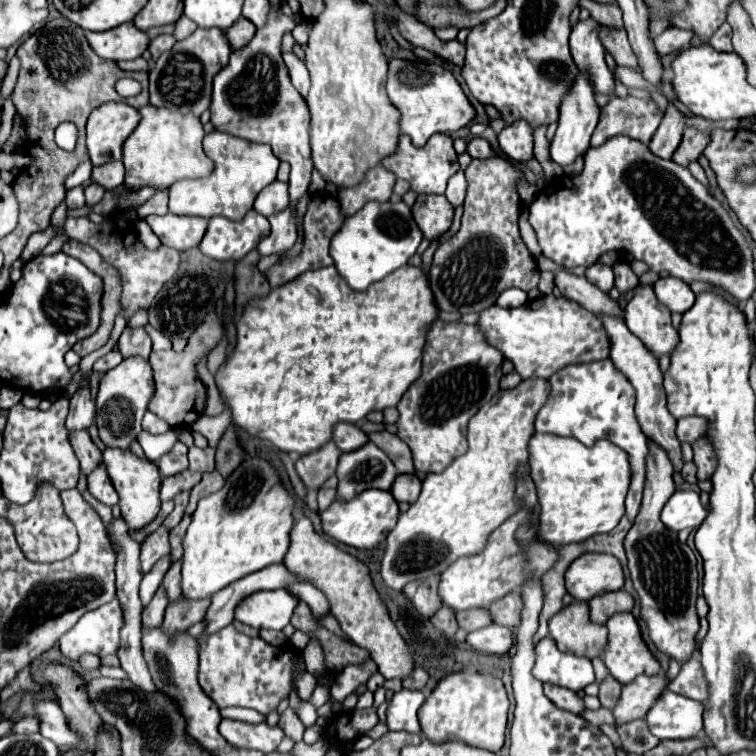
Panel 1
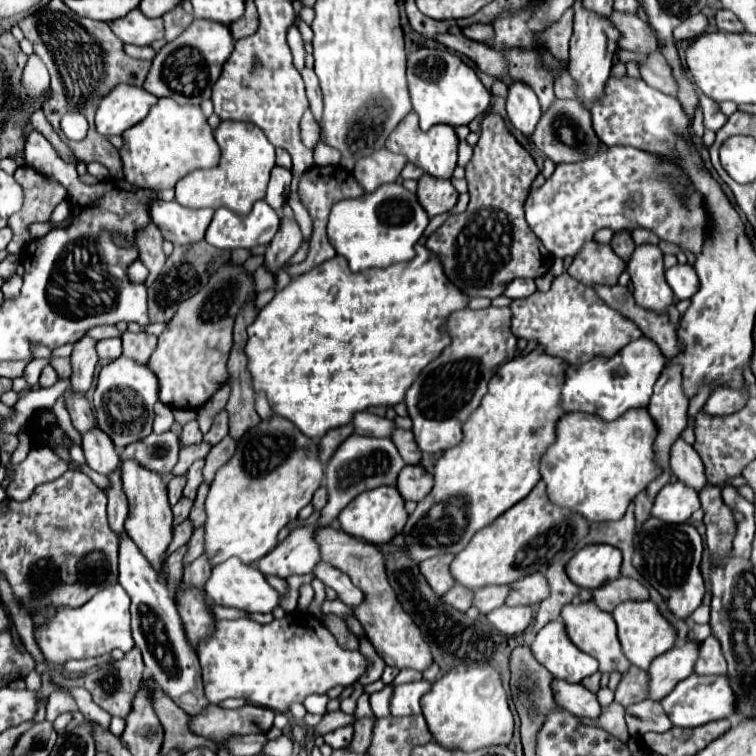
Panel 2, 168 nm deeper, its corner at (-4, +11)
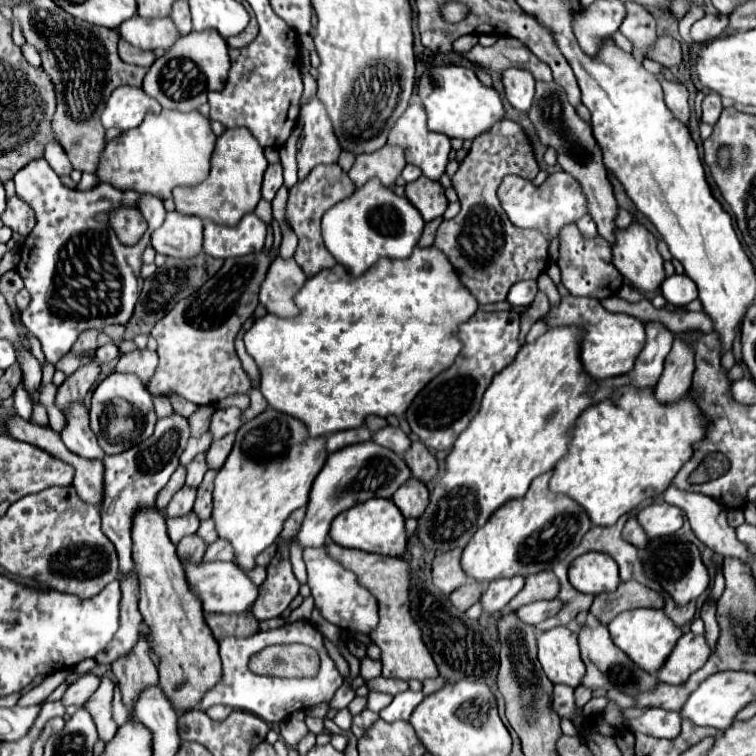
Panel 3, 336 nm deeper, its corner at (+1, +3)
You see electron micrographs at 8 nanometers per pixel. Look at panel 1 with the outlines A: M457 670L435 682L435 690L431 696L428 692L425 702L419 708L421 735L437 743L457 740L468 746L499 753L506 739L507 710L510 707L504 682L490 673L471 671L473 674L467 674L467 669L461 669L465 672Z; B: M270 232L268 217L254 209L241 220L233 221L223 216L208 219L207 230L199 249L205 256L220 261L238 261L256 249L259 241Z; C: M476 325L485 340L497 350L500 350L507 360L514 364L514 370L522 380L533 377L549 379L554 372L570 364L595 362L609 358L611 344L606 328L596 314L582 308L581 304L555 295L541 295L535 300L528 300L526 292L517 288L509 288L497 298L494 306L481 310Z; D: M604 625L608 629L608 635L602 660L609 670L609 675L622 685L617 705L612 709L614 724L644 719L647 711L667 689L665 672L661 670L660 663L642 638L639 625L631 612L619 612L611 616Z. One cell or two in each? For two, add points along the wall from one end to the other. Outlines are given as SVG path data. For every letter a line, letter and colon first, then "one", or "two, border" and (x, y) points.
A: one
B: one
C: two, border (528, 301), (516, 307), (502, 307), (496, 304)
D: two, border (661, 670), (652, 675), (639, 674), (622, 685)

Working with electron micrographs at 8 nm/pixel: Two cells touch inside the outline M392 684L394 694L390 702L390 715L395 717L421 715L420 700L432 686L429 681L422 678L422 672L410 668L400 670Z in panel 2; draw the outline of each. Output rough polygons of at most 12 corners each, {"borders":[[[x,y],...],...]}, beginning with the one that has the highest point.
{"borders":[[[406,668],[392,681],[393,686],[418,681],[422,672]],[[425,679],[394,686],[390,715],[422,714]]]}

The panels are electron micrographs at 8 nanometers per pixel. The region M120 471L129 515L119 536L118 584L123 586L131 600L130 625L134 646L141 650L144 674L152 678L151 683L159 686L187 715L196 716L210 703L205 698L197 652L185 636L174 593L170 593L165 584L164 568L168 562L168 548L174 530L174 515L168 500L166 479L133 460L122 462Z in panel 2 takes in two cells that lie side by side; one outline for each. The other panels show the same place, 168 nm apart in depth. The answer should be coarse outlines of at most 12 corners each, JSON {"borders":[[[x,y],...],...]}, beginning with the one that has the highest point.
{"borders":[[[120,464],[124,530],[166,582],[174,515],[165,477]],[[125,530],[118,584],[144,674],[187,715],[210,706],[174,593]]]}

